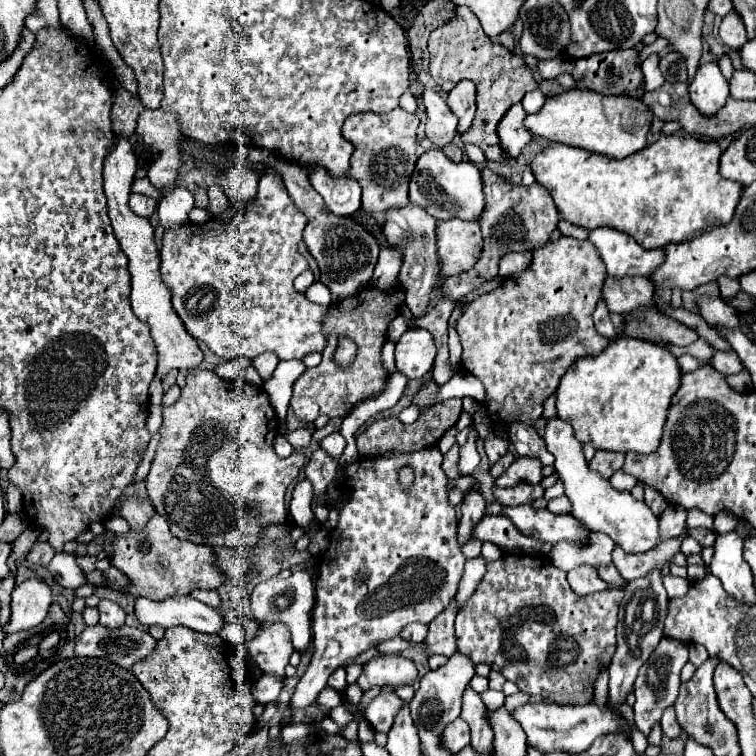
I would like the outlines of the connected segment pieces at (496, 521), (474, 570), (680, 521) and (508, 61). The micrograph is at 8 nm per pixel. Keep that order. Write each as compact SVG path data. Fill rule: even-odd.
M485 515L475 527L473 537L479 541L491 541L499 545L505 553L527 553L527 555L547 555L551 551L549 543L541 543L539 539L529 539L513 527L513 523L505 515Z
M483 555L475 557L475 559L467 559L465 561L465 573L461 577L461 583L459 583L459 591L457 591L457 613L467 605L469 597L473 595L477 583L481 581L481 577L485 575L485 559Z
M669 505L663 515L659 517L659 531L661 531L661 541L669 539L673 535L681 535L685 531L685 509L677 505Z
M457 7L457 15L451 23L439 27L429 37L429 53L431 53L431 77L433 81L445 89L455 87L457 79L471 79L477 85L477 115L473 119L473 125L465 135L461 135L463 143L473 143L485 151L485 157L489 161L503 161L507 159L501 155L501 147L497 147L497 123L505 111L519 103L525 93L533 91L537 87L537 81L533 79L531 71L525 67L525 61L511 51L507 51L503 45L493 43L481 29L477 17L467 7Z

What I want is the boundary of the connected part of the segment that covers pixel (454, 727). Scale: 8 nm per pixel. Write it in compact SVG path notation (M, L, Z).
M461 717L455 719L453 723L449 723L445 727L445 733L441 735L441 743L445 743L445 747L449 747L453 753L461 751L463 747L467 747L471 741L471 735L469 735L469 725L467 721L463 721Z

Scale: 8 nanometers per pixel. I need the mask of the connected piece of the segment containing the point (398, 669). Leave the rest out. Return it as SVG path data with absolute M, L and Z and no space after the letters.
M385 655L371 659L363 667L357 685L363 691L369 691L371 687L383 687L383 685L397 689L413 685L415 681L417 681L417 667L411 659L405 659L403 655Z

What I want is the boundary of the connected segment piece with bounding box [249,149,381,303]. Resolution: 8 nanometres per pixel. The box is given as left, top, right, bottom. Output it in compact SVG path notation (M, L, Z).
M257 149L249 151L249 161L265 163L281 171L291 201L309 219L309 223L303 229L303 241L321 269L321 283L325 283L331 291L331 303L341 303L349 295L357 295L361 289L365 289L381 251L377 239L371 233L367 233L361 225L357 225L351 217L337 217L331 211L327 211L327 205L323 203L321 195L311 187L307 168L293 167L293 163L281 163L281 159L273 159L271 151Z

